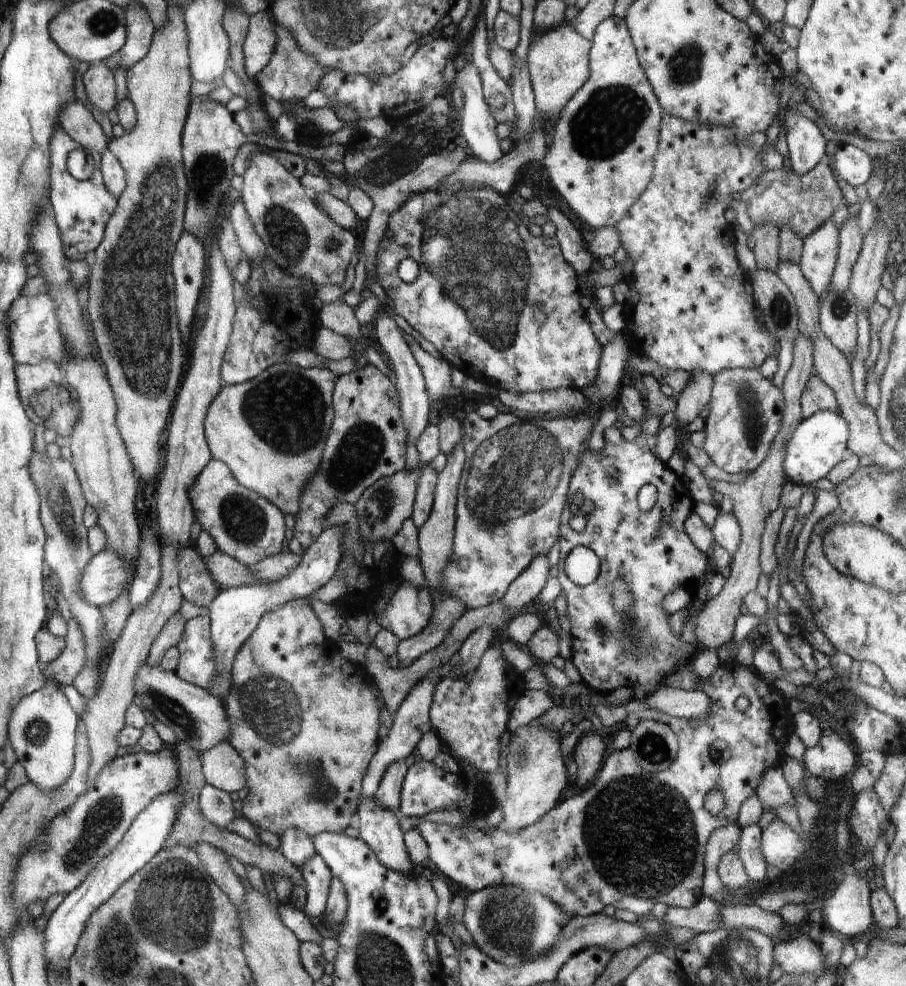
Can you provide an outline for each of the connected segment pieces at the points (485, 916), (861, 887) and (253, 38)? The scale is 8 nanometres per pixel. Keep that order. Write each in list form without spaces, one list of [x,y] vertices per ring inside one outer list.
[[[520,886],[484,888],[466,896],[464,902],[464,926],[476,947],[491,960],[509,968],[520,968],[528,960],[536,960],[548,952],[572,918],[550,898],[524,892]]]
[[[848,868],[842,883],[834,890],[831,898],[825,901],[822,909],[824,926],[839,936],[854,938],[875,926],[869,902],[872,887],[868,884],[868,875]]]
[[[270,10],[249,18],[249,32],[243,46],[244,70],[248,78],[255,79],[274,56],[278,44],[276,23]]]

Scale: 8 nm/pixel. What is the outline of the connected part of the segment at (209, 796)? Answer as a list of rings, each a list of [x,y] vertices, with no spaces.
[[[204,784],[204,788],[200,788],[198,800],[200,814],[210,826],[214,824],[218,830],[230,831],[228,824],[232,824],[232,820],[236,818],[230,793]]]

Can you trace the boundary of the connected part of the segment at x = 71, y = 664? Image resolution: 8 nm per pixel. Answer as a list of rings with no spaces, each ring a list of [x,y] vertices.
[[[70,618],[67,623],[66,646],[62,654],[42,666],[44,676],[48,676],[52,681],[56,681],[60,686],[72,685],[78,672],[86,666],[86,642],[82,628],[74,618]]]

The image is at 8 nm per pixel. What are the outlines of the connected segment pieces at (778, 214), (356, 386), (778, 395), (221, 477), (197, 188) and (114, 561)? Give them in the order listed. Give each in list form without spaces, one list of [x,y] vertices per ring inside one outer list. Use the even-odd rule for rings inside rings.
[[[825,161],[819,163],[806,174],[796,174],[792,168],[778,168],[760,174],[748,190],[738,194],[744,200],[747,212],[754,226],[770,222],[776,228],[788,224],[800,238],[804,238],[832,219],[834,212],[843,206],[849,206],[830,165]]]
[[[368,363],[356,371],[340,376],[336,382],[336,418],[332,424],[331,436],[328,436],[328,448],[324,448],[324,468],[312,478],[310,486],[306,487],[302,496],[300,512],[294,516],[294,538],[290,540],[288,550],[302,557],[306,550],[325,530],[322,518],[328,514],[328,510],[337,503],[356,504],[363,493],[372,484],[379,482],[386,476],[393,476],[406,468],[406,438],[407,428],[404,428],[403,417],[400,416],[400,400],[391,377],[383,374],[376,366]]]
[[[726,369],[714,376],[711,400],[707,406],[710,414],[705,418],[706,444],[703,450],[723,472],[739,474],[754,471],[768,456],[776,432],[780,430],[784,409],[782,391],[772,384],[772,380],[764,378],[758,369]]]
[[[210,460],[204,470],[198,474],[196,482],[190,486],[188,496],[190,496],[190,503],[193,514],[196,516],[196,522],[212,536],[219,551],[234,558],[243,566],[251,568],[264,558],[283,551],[282,542],[284,542],[286,529],[285,514],[260,494],[256,494],[256,492],[252,492],[252,489],[240,485],[224,462]]]
[[[192,96],[190,112],[188,112],[187,127],[182,132],[182,162],[188,184],[186,194],[186,210],[184,210],[184,226],[194,236],[210,238],[210,222],[214,228],[214,212],[230,186],[234,176],[234,156],[238,148],[246,142],[240,126],[232,120],[228,110],[206,96]]]
[[[104,550],[98,555],[94,555],[92,560],[86,564],[82,580],[80,580],[80,596],[82,600],[86,600],[88,604],[102,608],[104,604],[112,604],[112,600],[118,600],[118,596],[124,592],[124,586],[128,584],[128,578],[134,576],[136,567],[139,566],[139,560],[136,560],[136,566],[132,568],[132,564],[128,564],[124,558],[120,558],[118,554]]]

